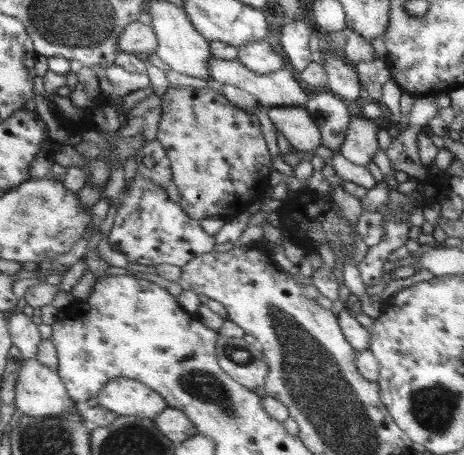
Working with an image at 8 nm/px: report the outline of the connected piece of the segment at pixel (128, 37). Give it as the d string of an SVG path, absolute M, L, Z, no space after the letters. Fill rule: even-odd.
M139 20L126 27L120 49L126 53L138 55L154 55L160 50L160 36L153 25L144 24Z

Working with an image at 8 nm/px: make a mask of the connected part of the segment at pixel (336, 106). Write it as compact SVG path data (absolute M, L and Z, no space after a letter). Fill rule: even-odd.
M323 89L306 102L306 111L321 132L321 144L338 151L344 142L352 116L344 102L329 90Z

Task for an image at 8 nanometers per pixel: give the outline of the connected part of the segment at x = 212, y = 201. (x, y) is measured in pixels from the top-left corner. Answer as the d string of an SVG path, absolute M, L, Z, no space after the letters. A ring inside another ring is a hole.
M170 86L164 96L164 113L161 130L157 138L169 152L175 185L178 187L184 210L198 221L202 218L234 216L248 211L255 199L269 195L272 159L266 140L262 135L261 124L256 115L228 101L220 90L200 90L200 88Z

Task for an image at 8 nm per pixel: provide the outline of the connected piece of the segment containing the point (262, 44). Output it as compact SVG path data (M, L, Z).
M260 40L238 47L237 60L248 70L262 75L278 72L287 66L268 40Z

